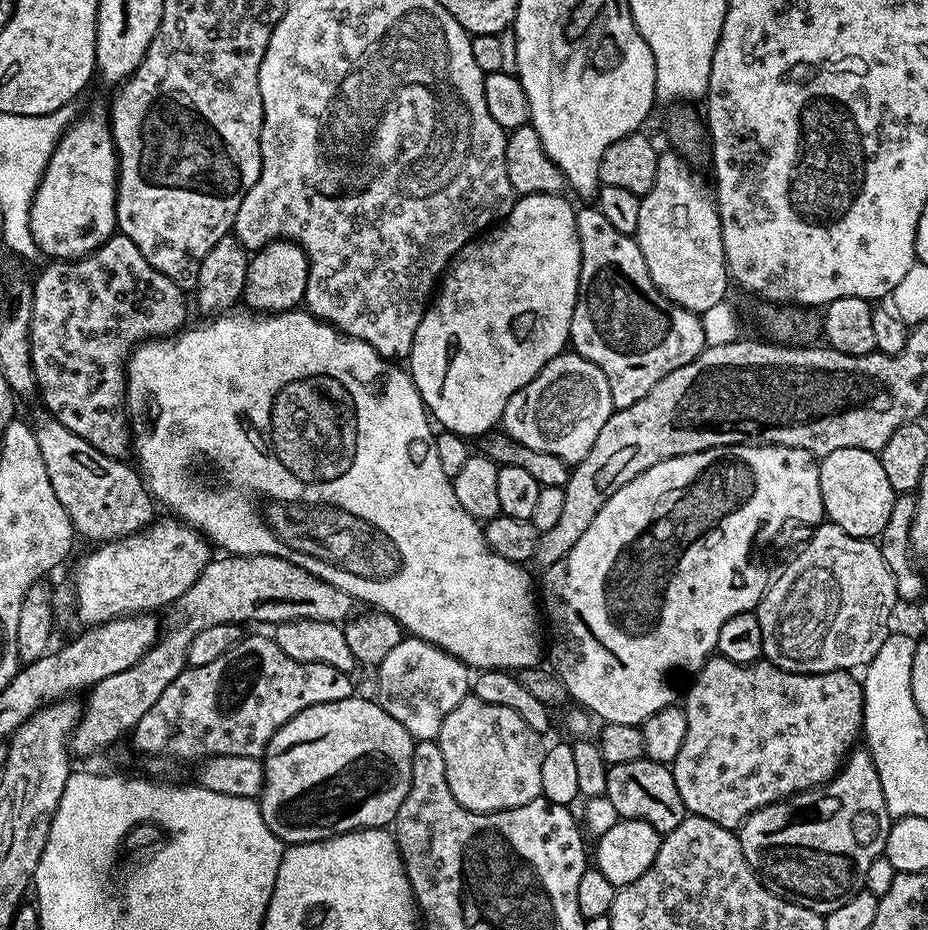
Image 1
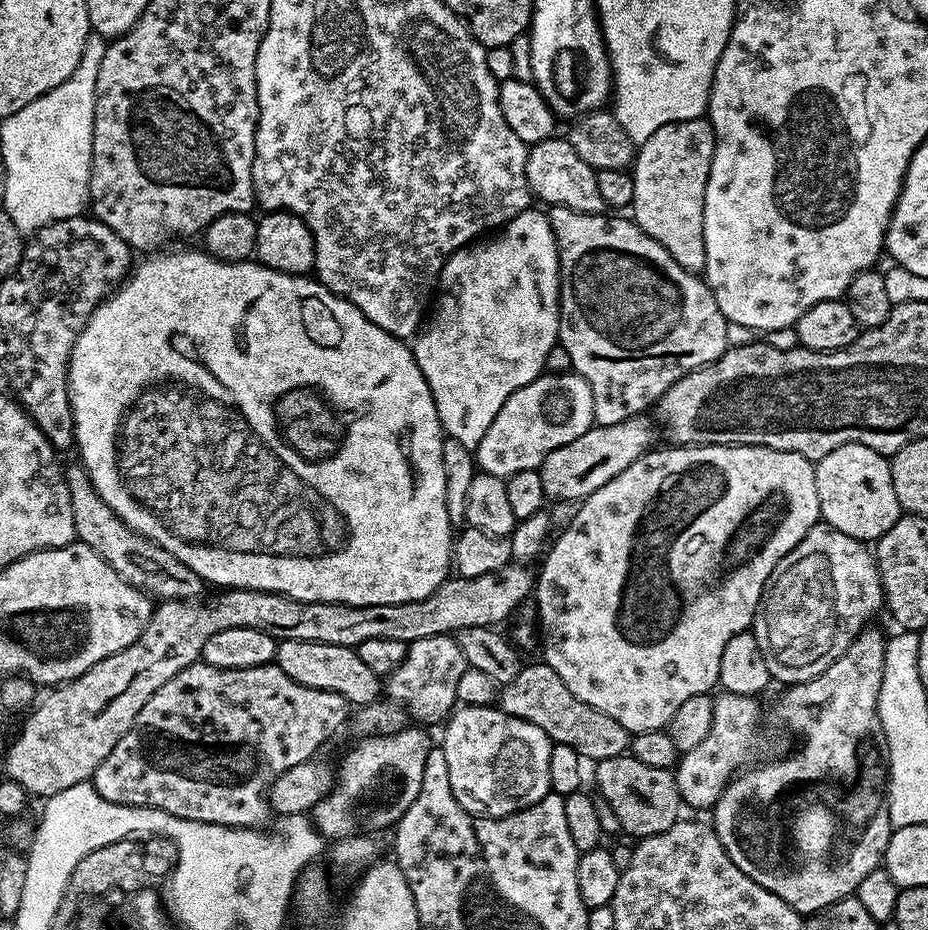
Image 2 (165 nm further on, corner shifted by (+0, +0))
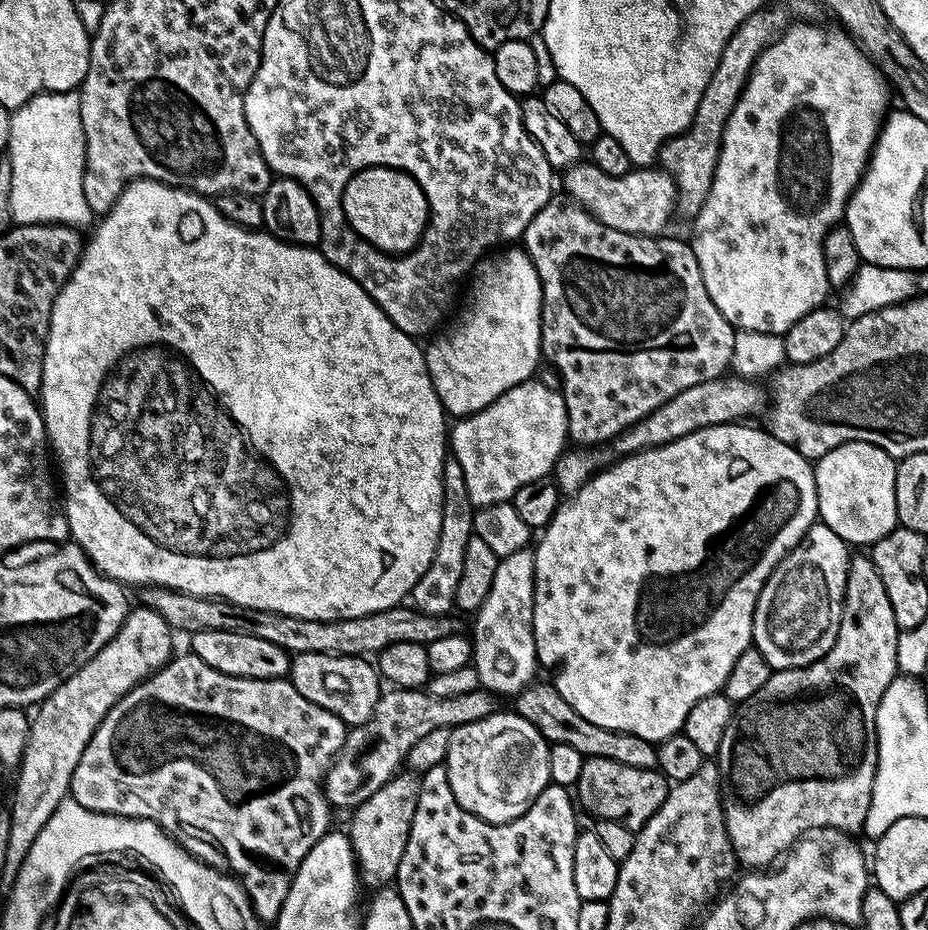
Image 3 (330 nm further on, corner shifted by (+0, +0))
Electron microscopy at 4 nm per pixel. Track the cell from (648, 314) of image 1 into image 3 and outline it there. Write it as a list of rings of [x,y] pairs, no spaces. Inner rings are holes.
[[[567,198],[549,200],[538,214],[526,226],[522,237],[522,247],[538,270],[538,278],[542,282],[542,342],[540,351],[543,359],[556,367],[560,375],[559,391],[564,393],[566,410],[568,411],[568,438],[576,446],[604,446],[616,439],[627,428],[633,428],[642,418],[646,418],[654,410],[658,410],[674,394],[682,390],[690,390],[690,386],[698,386],[698,382],[713,380],[729,371],[734,354],[734,334],[737,329],[720,313],[718,306],[710,302],[710,294],[706,294],[706,282],[702,282],[702,270],[698,266],[698,258],[694,254],[691,243],[671,240],[668,234],[658,236],[639,236],[626,234],[622,230],[614,230],[602,222],[598,222],[584,207]]]

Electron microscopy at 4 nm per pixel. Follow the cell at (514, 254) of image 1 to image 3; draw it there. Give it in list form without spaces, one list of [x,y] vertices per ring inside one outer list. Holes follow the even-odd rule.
[[[508,246],[485,256],[471,273],[463,300],[459,305],[460,313],[458,308],[424,348],[430,382],[434,384],[445,413],[452,418],[473,416],[478,410],[490,406],[502,398],[506,390],[533,379],[537,375],[536,367],[542,364],[542,282],[534,262],[523,247]]]

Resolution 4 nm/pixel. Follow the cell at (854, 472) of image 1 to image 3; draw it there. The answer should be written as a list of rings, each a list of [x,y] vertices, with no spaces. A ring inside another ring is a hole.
[[[846,442],[820,457],[814,464],[819,523],[830,526],[830,530],[834,530],[834,534],[838,534],[838,538],[842,538],[849,546],[873,546],[880,539],[886,538],[898,527],[894,494],[896,465],[897,461],[893,456],[870,442]]]

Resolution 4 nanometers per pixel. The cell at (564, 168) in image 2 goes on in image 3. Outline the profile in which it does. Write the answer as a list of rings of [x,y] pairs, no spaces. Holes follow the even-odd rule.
[[[581,162],[563,169],[567,199],[580,204],[598,222],[614,230],[639,236],[658,236],[677,211],[676,184],[659,166],[640,166],[621,176],[611,176],[590,162]]]

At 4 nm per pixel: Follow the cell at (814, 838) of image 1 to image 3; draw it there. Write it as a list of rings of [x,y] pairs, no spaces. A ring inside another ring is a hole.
[[[853,555],[848,561],[844,605],[842,606],[842,622],[838,626],[838,638],[834,638],[834,646],[821,660],[808,664],[805,668],[782,668],[773,671],[771,678],[754,694],[754,698],[746,698],[735,705],[730,726],[726,726],[726,734],[722,734],[722,746],[718,753],[718,767],[721,774],[720,797],[724,803],[724,821],[730,834],[730,842],[736,851],[737,861],[741,865],[749,864],[752,870],[764,870],[775,865],[787,853],[793,844],[805,834],[813,830],[837,828],[840,832],[856,834],[866,822],[866,810],[870,810],[870,798],[874,790],[874,778],[878,766],[878,746],[876,745],[876,715],[878,702],[882,702],[882,694],[886,694],[886,686],[898,674],[898,642],[902,629],[895,621],[894,609],[890,597],[882,584],[882,577],[875,568],[871,555]]]

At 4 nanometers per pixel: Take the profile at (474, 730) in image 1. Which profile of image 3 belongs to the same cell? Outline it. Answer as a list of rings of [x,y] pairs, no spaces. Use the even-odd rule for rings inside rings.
[[[497,710],[492,712],[486,718],[482,718],[478,722],[470,722],[469,724],[460,724],[457,728],[450,731],[450,750],[448,751],[447,765],[448,777],[450,778],[450,790],[454,790],[454,798],[458,802],[458,806],[462,806],[462,810],[466,810],[470,814],[474,814],[478,818],[482,818],[491,824],[505,824],[514,818],[518,818],[522,814],[526,814],[526,810],[530,810],[530,806],[538,798],[538,794],[542,794],[542,790],[546,790],[546,786],[550,783],[550,754],[549,743],[545,740],[542,733],[534,726],[530,726],[530,722],[526,722],[526,718],[522,718],[519,712],[509,710]]]

